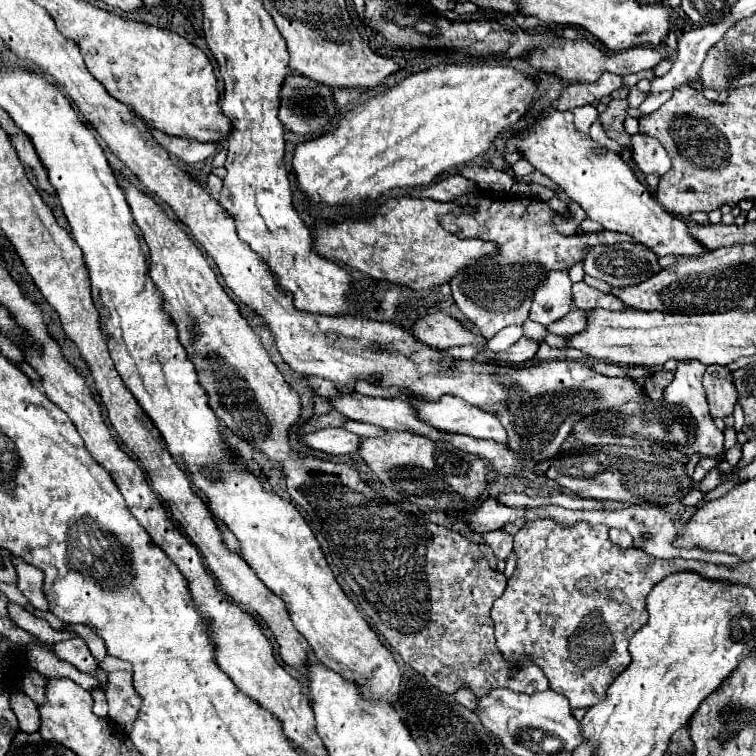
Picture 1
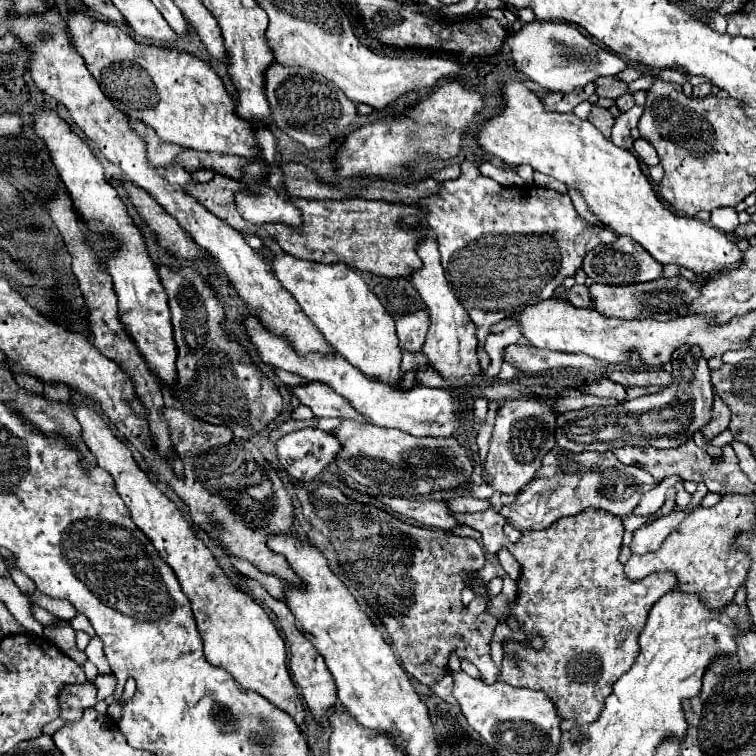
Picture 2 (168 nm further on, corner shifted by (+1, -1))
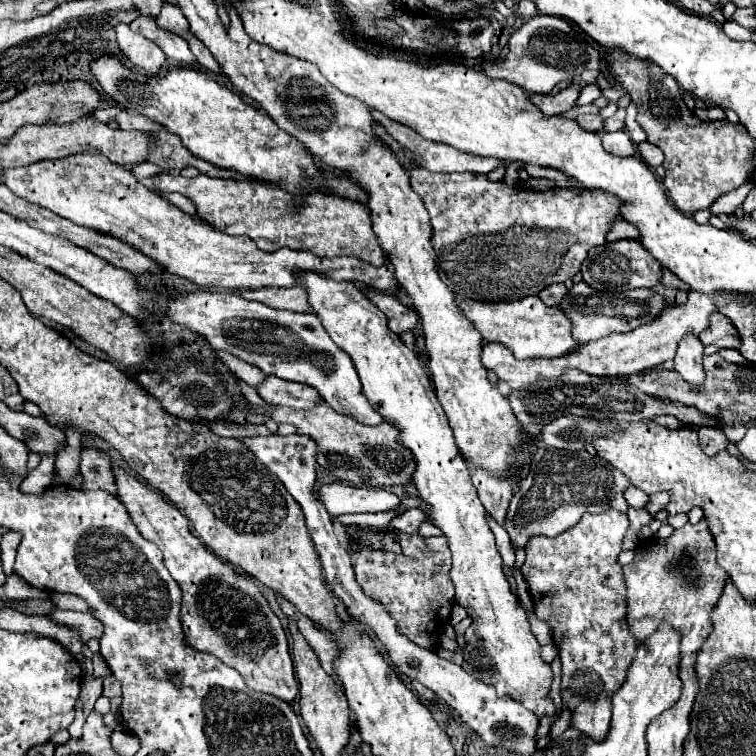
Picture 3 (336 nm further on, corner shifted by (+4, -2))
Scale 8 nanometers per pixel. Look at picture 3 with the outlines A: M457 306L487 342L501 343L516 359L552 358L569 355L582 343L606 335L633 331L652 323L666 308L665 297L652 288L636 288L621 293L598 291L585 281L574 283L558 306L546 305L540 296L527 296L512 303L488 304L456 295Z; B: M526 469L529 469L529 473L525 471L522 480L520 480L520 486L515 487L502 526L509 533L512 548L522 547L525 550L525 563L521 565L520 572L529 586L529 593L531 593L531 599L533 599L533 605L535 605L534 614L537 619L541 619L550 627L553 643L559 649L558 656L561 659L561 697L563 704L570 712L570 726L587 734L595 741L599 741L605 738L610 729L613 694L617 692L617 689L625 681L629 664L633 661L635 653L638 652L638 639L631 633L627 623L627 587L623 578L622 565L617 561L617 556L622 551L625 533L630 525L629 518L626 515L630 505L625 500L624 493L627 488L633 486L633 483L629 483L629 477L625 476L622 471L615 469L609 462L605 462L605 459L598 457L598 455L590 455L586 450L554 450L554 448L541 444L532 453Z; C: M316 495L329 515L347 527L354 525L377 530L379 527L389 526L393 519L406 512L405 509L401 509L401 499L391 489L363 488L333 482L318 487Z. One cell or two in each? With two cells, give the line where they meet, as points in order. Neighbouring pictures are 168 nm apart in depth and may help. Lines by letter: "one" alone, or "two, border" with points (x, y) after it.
A: two, border (557, 306), (572, 323), (572, 336), (581, 343)
B: two, border (625, 514), (614, 509), (585, 513), (568, 529), (552, 537), (533, 535), (524, 547)
C: two, border (398, 515), (390, 510), (386, 510), (384, 512), (346, 512), (334, 516)

